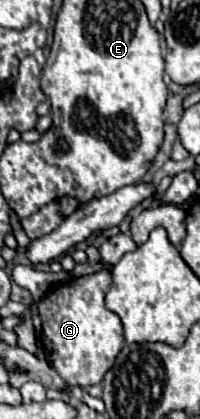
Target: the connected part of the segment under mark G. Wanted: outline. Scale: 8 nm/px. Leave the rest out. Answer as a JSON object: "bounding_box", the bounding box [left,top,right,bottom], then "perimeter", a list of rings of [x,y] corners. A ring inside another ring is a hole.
{"bounding_box":[38,271,124,387],"perimeter":[[[110,271],[68,279],[56,285],[38,303],[38,313],[42,319],[42,339],[40,339],[42,349],[46,353],[46,359],[54,365],[58,375],[68,385],[78,387],[98,385],[104,373],[114,365],[124,345],[120,317],[108,311],[104,305],[108,285],[110,285]]]}

